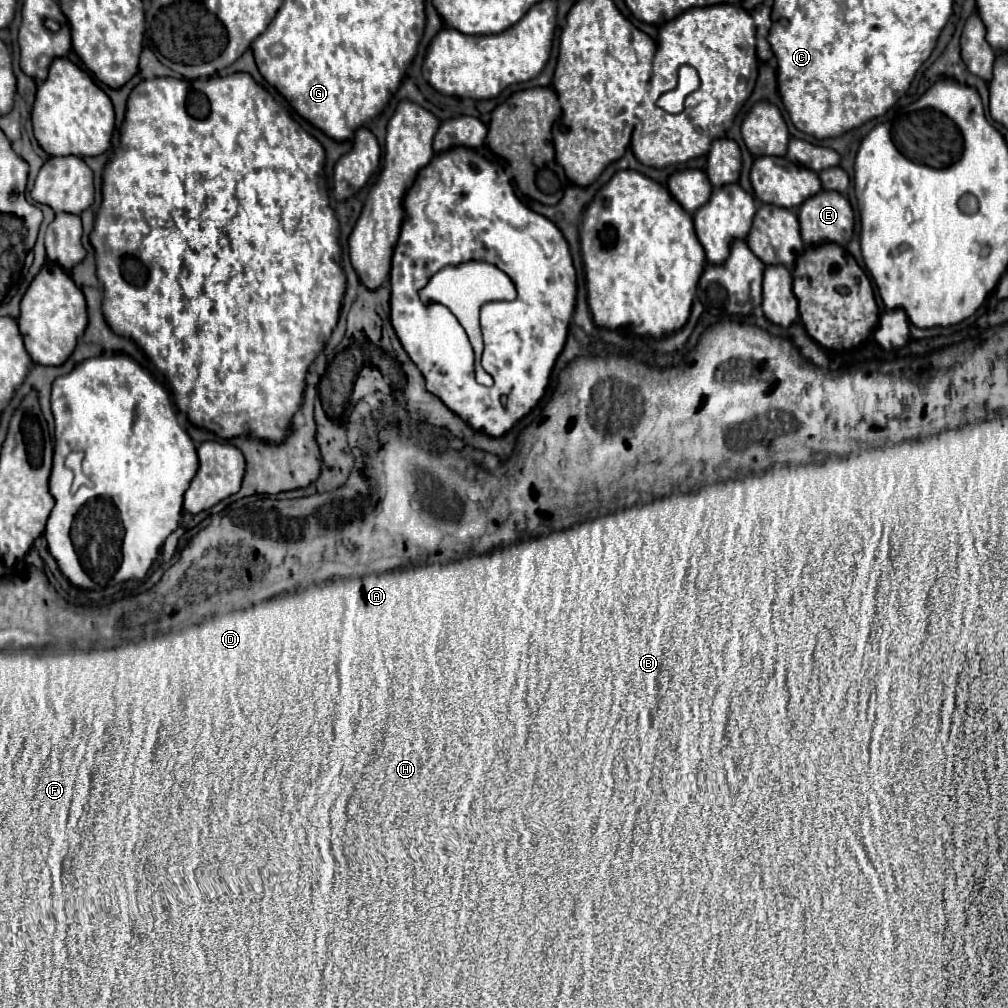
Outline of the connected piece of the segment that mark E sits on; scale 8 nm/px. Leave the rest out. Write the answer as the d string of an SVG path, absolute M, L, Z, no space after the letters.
M821 191L799 207L801 237L807 245L845 245L853 237L855 215L841 193Z

